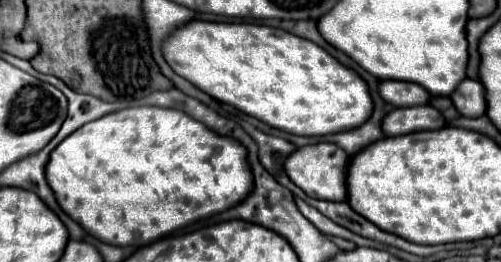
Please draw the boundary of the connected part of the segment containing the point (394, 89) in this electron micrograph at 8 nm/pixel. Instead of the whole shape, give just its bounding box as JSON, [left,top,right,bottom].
[380,80,430,106]

